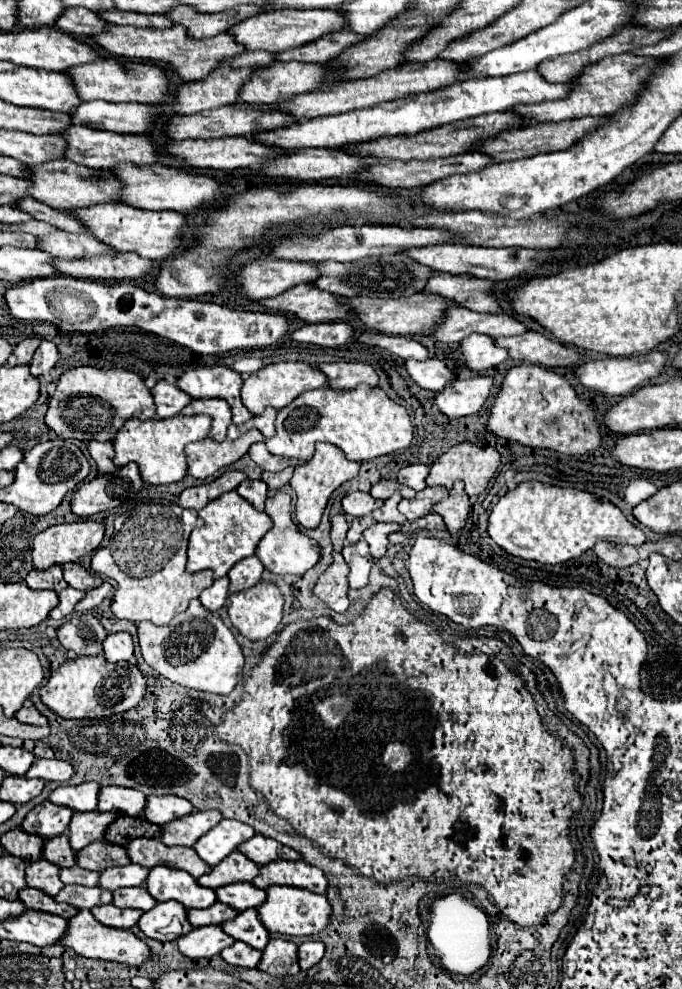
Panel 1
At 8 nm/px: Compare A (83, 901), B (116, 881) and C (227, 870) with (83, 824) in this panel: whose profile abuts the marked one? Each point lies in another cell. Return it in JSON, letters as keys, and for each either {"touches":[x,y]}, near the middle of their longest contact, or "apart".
{"A":"apart","B":"apart","C":"apart"}

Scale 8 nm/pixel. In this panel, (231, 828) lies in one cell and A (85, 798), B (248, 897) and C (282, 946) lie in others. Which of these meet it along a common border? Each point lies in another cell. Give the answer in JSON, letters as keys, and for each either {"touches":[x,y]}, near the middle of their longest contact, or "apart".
{"A":"apart","B":"apart","C":"apart"}

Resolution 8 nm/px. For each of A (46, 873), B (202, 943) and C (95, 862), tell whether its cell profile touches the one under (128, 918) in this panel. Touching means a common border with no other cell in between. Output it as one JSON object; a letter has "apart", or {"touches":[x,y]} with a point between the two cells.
{"A":"apart","B":"apart","C":"apart"}

